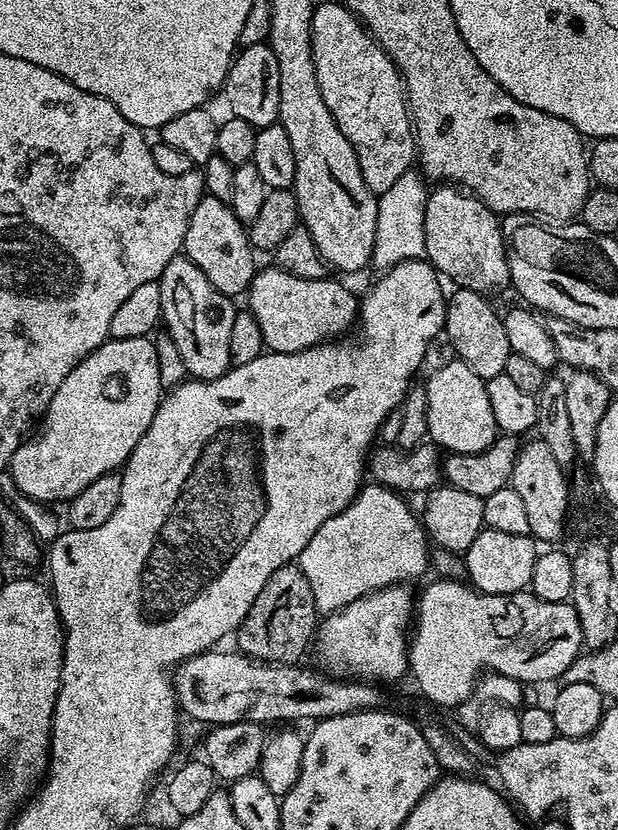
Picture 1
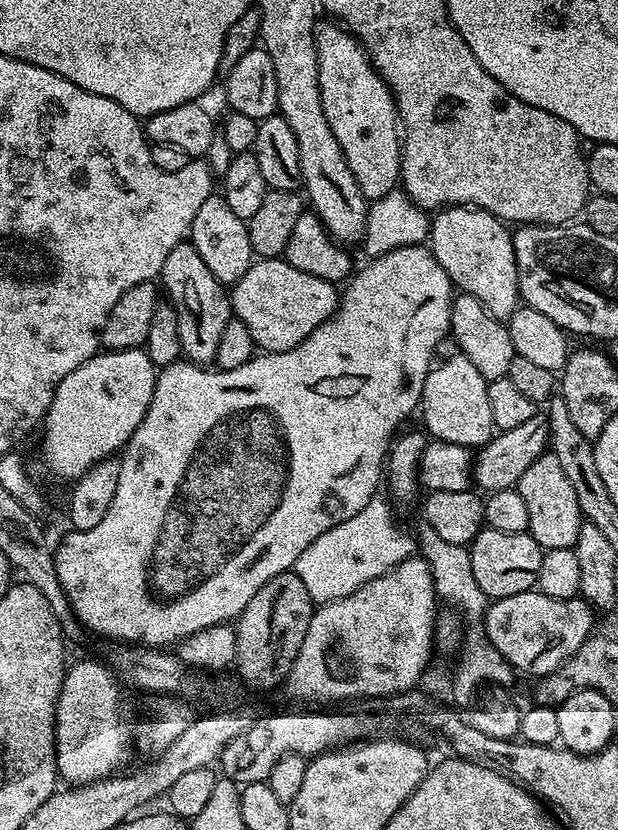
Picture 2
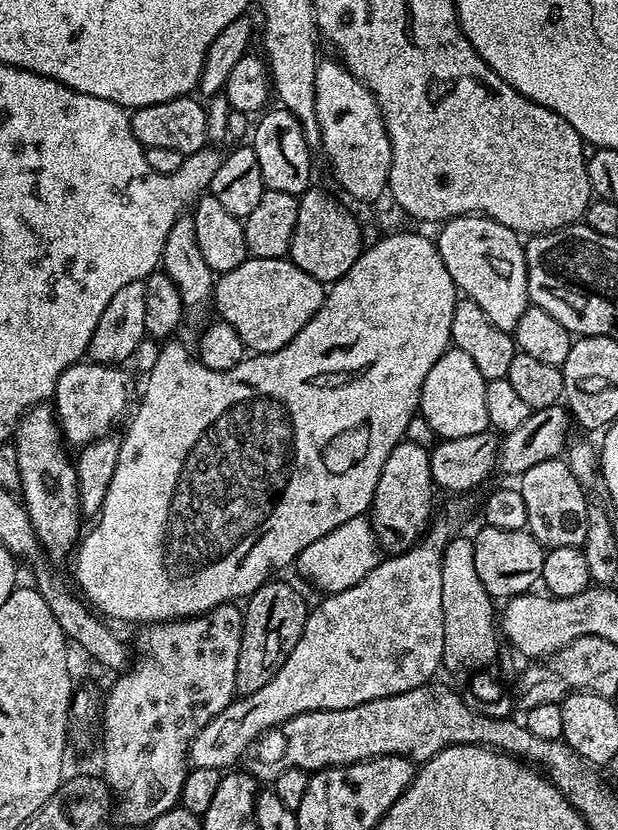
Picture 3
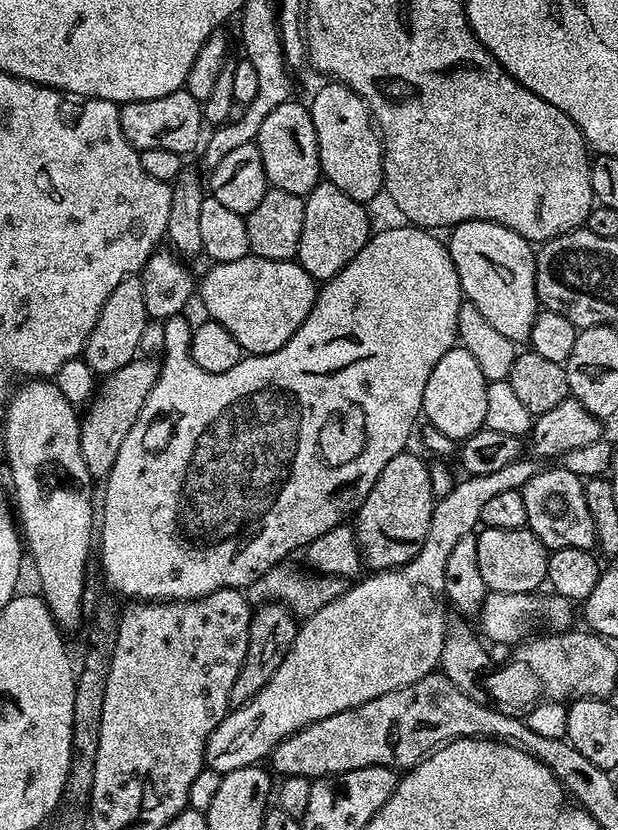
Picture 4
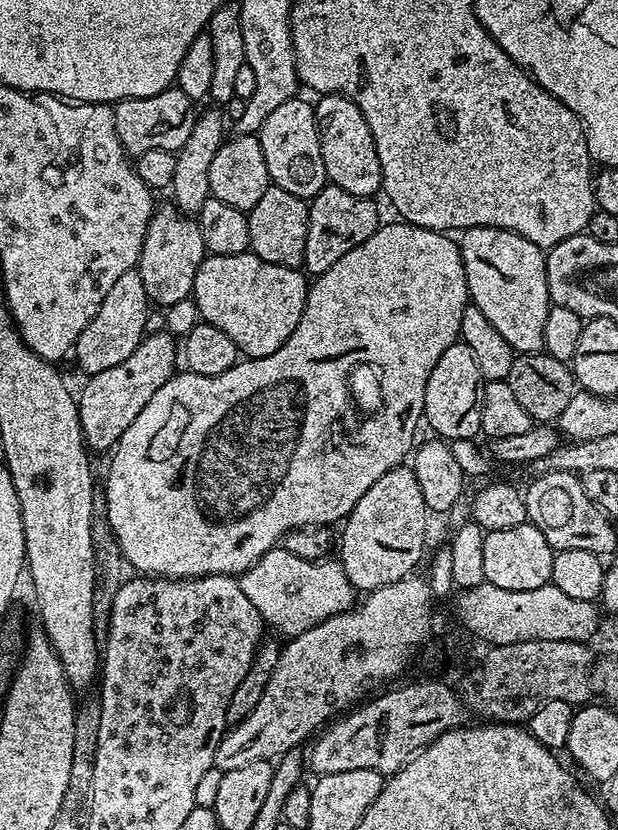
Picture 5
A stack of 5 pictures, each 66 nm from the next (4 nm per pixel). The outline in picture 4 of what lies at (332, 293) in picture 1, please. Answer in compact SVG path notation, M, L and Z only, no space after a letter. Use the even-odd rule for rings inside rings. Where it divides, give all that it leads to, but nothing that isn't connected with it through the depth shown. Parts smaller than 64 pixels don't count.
M249 254L238 258L238 262L213 263L211 267L205 274L204 281L201 284L199 281L198 300L204 303L204 308L208 311L205 312L207 319L226 326L226 330L234 334L238 346L253 356L268 356L274 350L286 346L294 330L298 330L298 326L306 322L306 314L310 314L316 301L318 281L306 274L306 270L296 260L271 260Z

